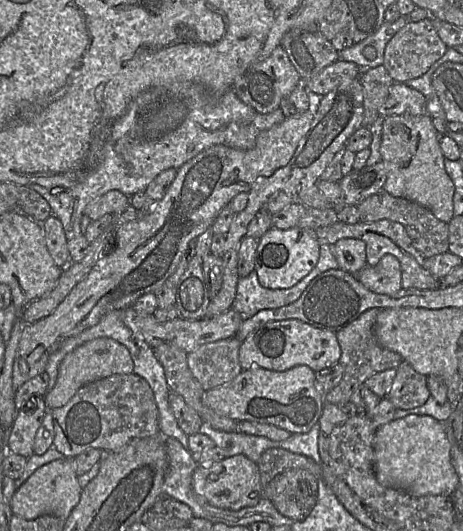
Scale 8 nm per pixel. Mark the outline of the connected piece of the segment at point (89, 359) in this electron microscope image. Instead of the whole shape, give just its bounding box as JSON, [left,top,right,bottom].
[44,338,134,410]

